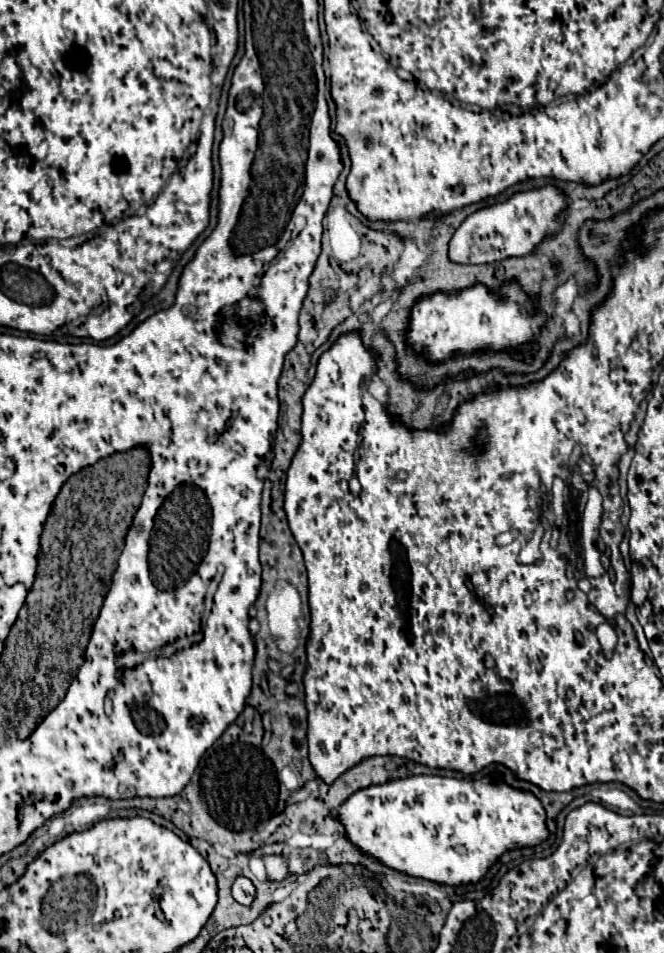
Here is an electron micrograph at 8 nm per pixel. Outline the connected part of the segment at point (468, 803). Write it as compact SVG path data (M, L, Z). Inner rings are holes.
M411 776L393 780L349 796L349 800L341 804L337 818L345 824L349 840L363 852L379 858L385 866L449 886L479 882L505 850L535 846L549 836L541 802L529 792L513 790L491 778L459 780L445 776Z

